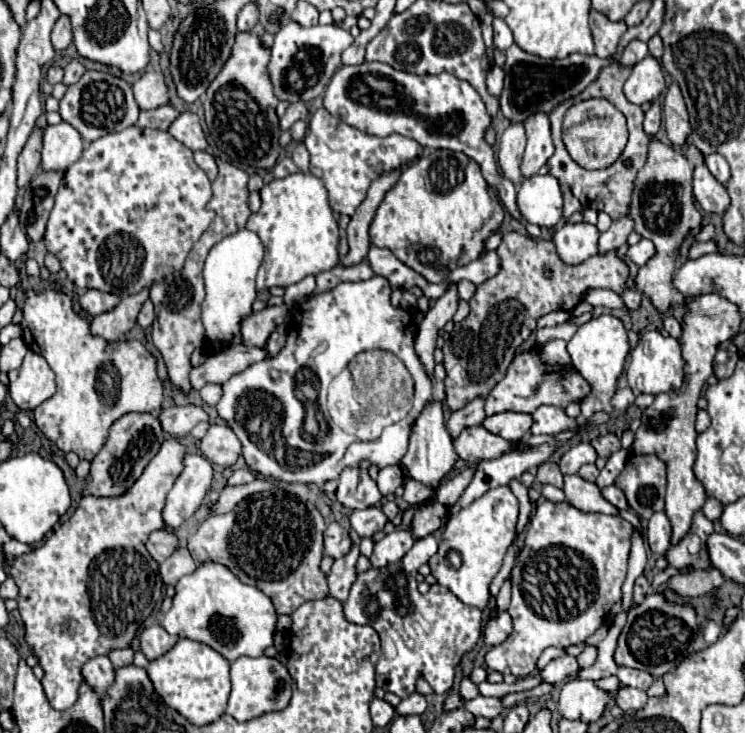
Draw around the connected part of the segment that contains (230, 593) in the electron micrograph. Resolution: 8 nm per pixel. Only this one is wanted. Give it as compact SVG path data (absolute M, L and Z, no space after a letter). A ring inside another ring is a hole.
M206 562L198 566L198 572L184 576L176 584L172 608L162 616L160 624L168 634L202 642L220 652L228 662L234 662L240 656L262 656L272 646L276 610L264 592L242 584L226 566Z

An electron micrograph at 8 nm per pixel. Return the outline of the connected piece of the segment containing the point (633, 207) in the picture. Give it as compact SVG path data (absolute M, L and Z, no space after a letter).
M648 136L648 138L650 138L650 142L648 142L648 160L646 160L644 168L640 168L640 172L636 174L628 216L632 216L632 220L634 220L634 232L640 234L642 238L652 240L656 252L644 266L640 266L640 270L638 270L636 278L634 278L634 286L636 286L638 292L642 292L644 296L648 296L652 300L652 306L660 314L664 314L666 310L670 310L674 306L686 306L686 298L680 292L676 292L676 288L672 284L672 274L676 270L676 252L680 250L680 244L686 240L686 236L694 228L700 228L702 214L694 206L694 194L692 194L692 170L694 170L694 166L684 158L684 154L676 152L668 144L662 144L660 140L656 140L656 136Z

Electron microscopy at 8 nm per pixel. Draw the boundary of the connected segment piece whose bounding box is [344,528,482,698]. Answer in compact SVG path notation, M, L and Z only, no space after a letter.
M442 528L434 530L432 534L424 538L418 538L414 546L408 550L408 554L402 560L390 564L386 572L384 568L378 568L378 570L370 568L368 572L358 574L356 582L350 588L350 596L344 602L346 620L354 624L372 626L382 640L382 654L376 664L376 686L382 688L384 692L394 692L400 698L408 698L410 694L414 694L414 684L418 676L424 676L436 694L446 694L454 682L454 668L462 662L464 654L476 646L478 638L482 636L482 612L478 608L462 604L448 590L430 590L428 594L418 592L418 582L416 582L418 568L426 564L430 556L436 554L440 532Z

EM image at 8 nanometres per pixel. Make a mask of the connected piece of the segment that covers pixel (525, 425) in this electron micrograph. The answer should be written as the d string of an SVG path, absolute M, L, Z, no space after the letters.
M498 412L496 416L486 416L482 426L506 440L520 440L530 430L532 416L522 412Z

